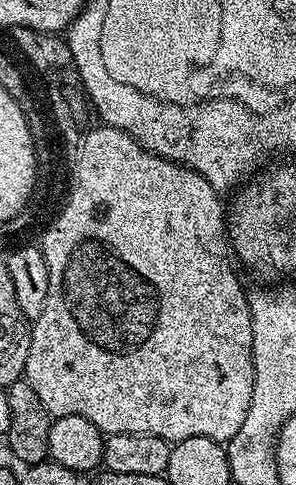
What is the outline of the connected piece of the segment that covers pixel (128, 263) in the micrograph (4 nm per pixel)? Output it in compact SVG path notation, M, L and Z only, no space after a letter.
M96 124L96 127L93 125L85 133L80 142L80 150L76 152L75 166L72 170L73 180L75 180L77 186L73 191L67 191L66 196L68 199L65 200L60 215L49 224L44 239L39 239L38 242L40 250L46 256L46 272L50 272L50 288L46 288L46 308L42 312L42 316L34 319L30 326L32 339L30 340L30 352L26 356L23 381L28 382L30 388L34 388L38 400L42 400L42 404L48 409L49 415L53 419L62 416L82 416L86 420L90 420L90 424L94 424L100 429L100 433L105 436L117 434L118 432L146 432L150 436L158 436L170 444L190 440L194 436L209 438L221 444L228 443L242 428L242 424L246 421L246 412L250 412L250 400L254 396L254 360L252 359L252 303L249 295L247 293L244 295L244 286L240 283L235 268L232 267L234 258L230 253L230 243L226 229L226 206L225 203L224 206L220 203L221 195L202 176L198 176L198 172L180 166L177 162L166 160L157 154L150 153L143 146L139 146L126 132L107 124Z

